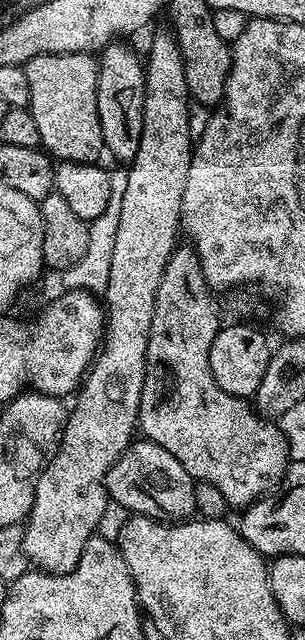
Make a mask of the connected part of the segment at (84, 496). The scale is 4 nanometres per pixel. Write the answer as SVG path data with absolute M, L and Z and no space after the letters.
M172 33L157 34L153 38L153 43L149 46L149 59L146 57L143 62L145 68L145 95L143 96L143 132L139 136L139 148L135 152L132 162L127 166L127 188L123 192L123 208L119 208L119 228L115 231L115 249L111 252L111 276L107 276L107 288L103 295L103 309L105 311L105 332L103 341L98 349L97 357L93 359L92 366L89 367L79 389L76 391L75 399L77 403L71 406L65 419L65 429L61 435L61 441L57 444L57 451L53 454L53 459L43 468L39 476L39 484L35 492L33 507L29 510L29 517L23 522L23 552L29 557L30 563L34 567L40 568L47 574L66 574L79 564L79 556L83 556L83 548L88 544L90 538L94 537L95 531L100 527L101 516L106 508L111 504L109 491L105 489L105 478L109 474L109 469L115 462L121 458L121 454L128 450L134 441L135 427L137 426L137 413L141 403L141 393L143 392L143 380L145 379L145 361L147 360L147 344L149 343L149 329L151 320L155 312L155 296L159 292L161 277L165 271L165 265L173 255L173 251L179 245L179 235L181 228L181 201L183 200L183 188L187 188L187 172L191 168L191 156L195 145L195 134L189 131L189 106L191 99L187 80L183 72L183 60L179 52L179 44Z

